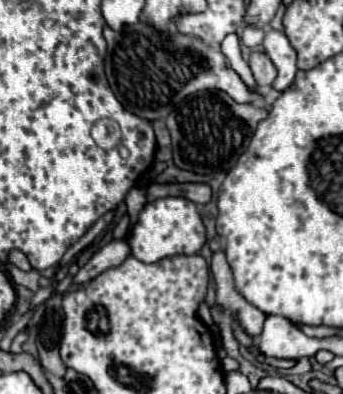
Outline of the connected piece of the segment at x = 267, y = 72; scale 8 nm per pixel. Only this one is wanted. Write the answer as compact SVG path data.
M253 52L251 54L249 68L253 72L253 78L255 78L257 86L273 84L273 80L275 80L275 66L271 64L271 60L267 60L267 56L263 56L263 52Z

